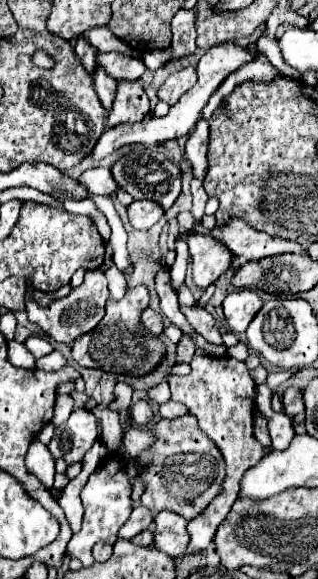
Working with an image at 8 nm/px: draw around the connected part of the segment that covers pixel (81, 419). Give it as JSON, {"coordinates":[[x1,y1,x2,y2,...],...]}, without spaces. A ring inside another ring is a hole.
{"coordinates":[[75,409,71,417,55,429,47,445,55,459,65,459,67,465,79,463,97,439,97,419,91,411]]}

